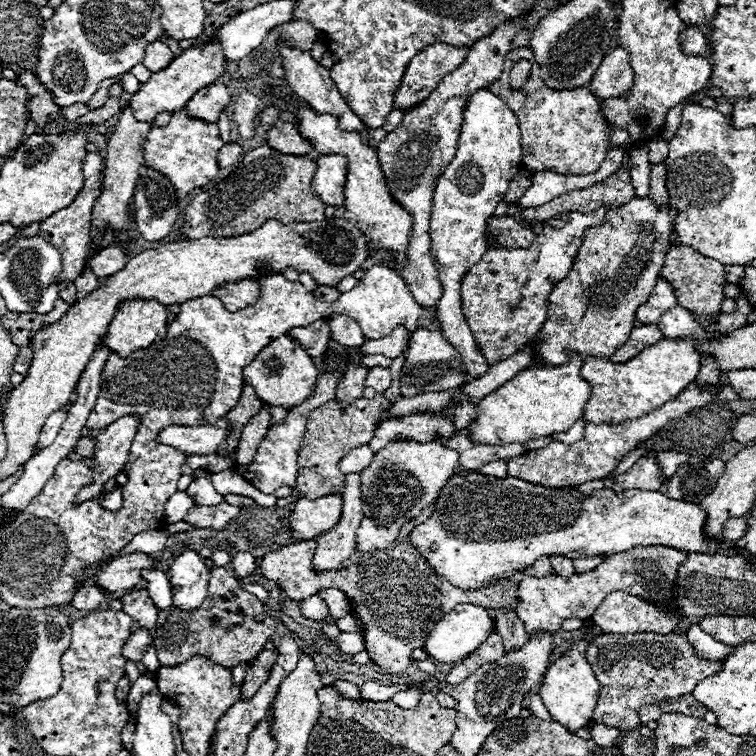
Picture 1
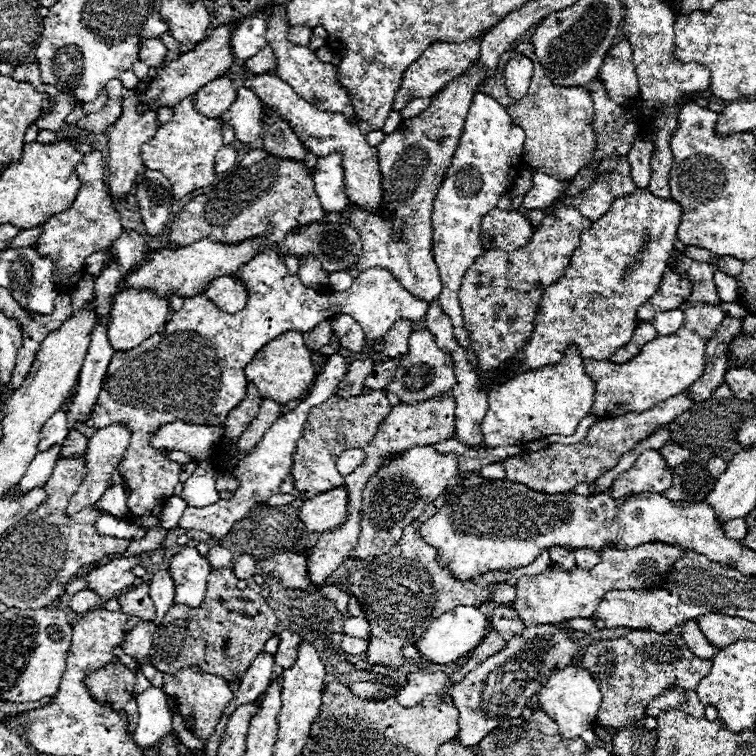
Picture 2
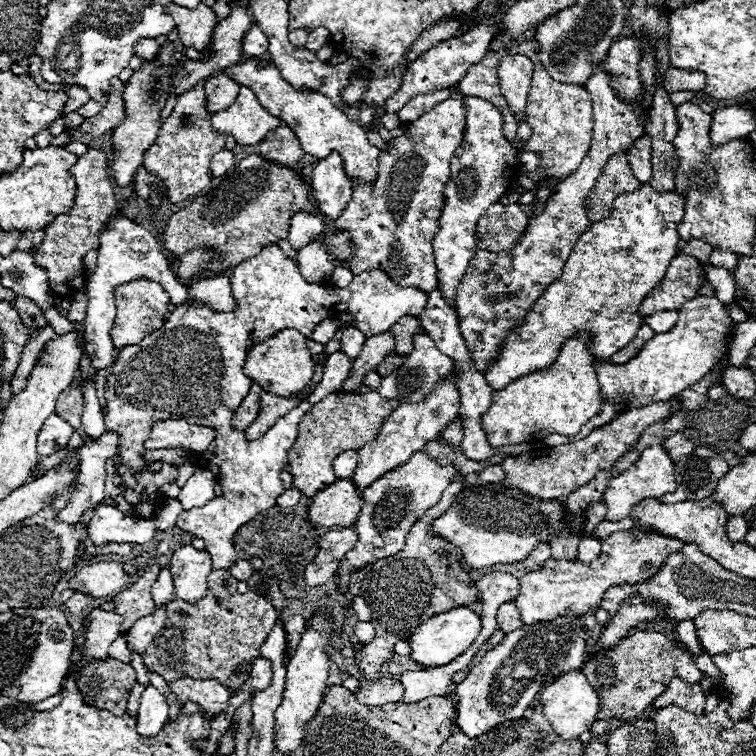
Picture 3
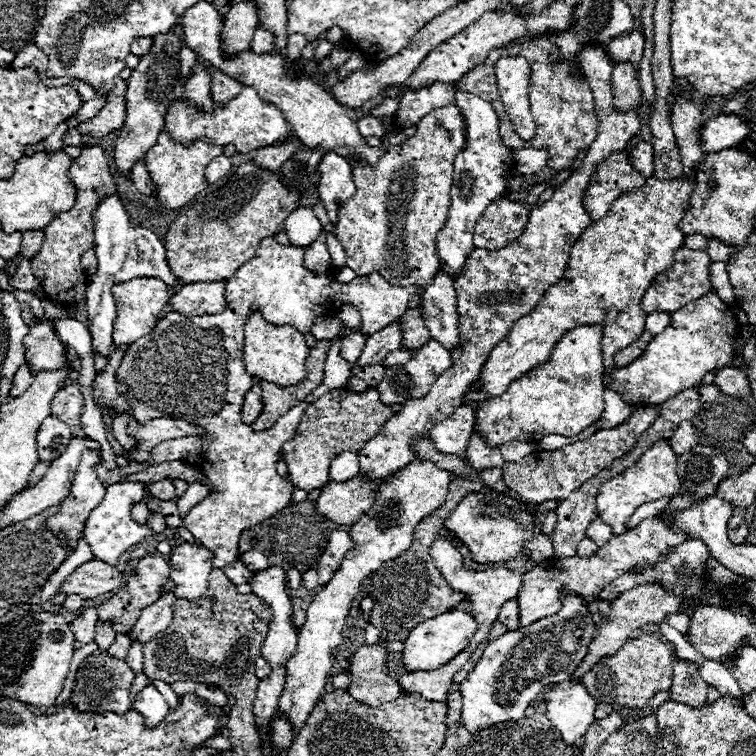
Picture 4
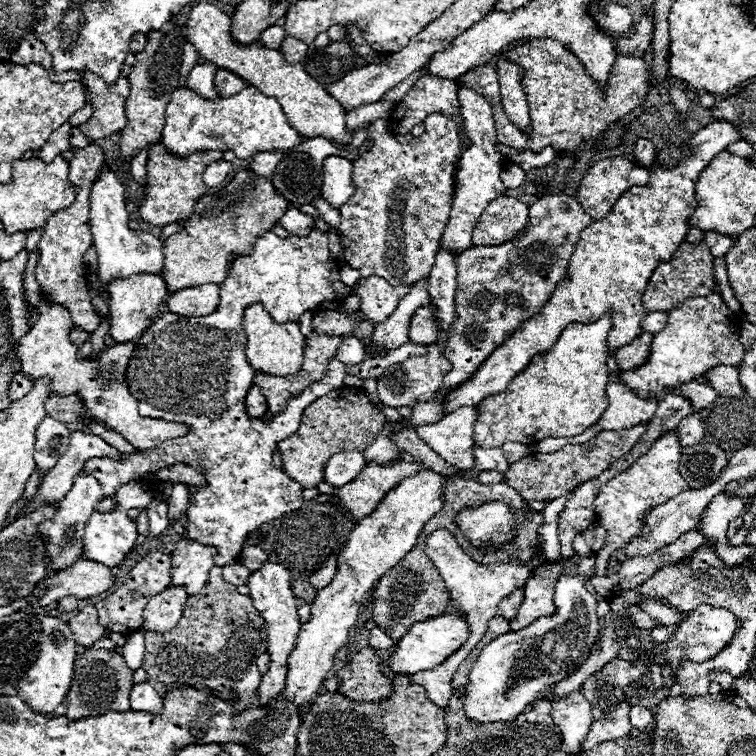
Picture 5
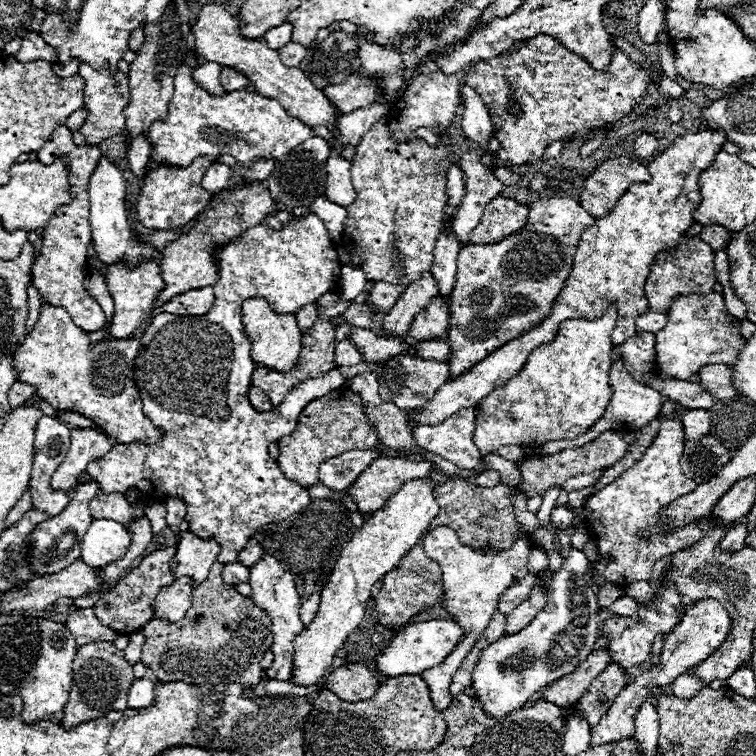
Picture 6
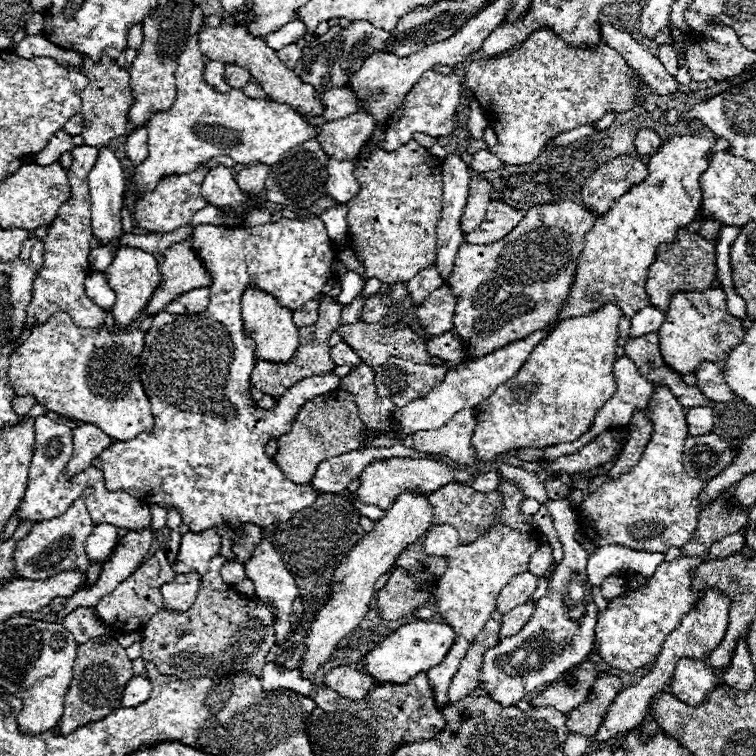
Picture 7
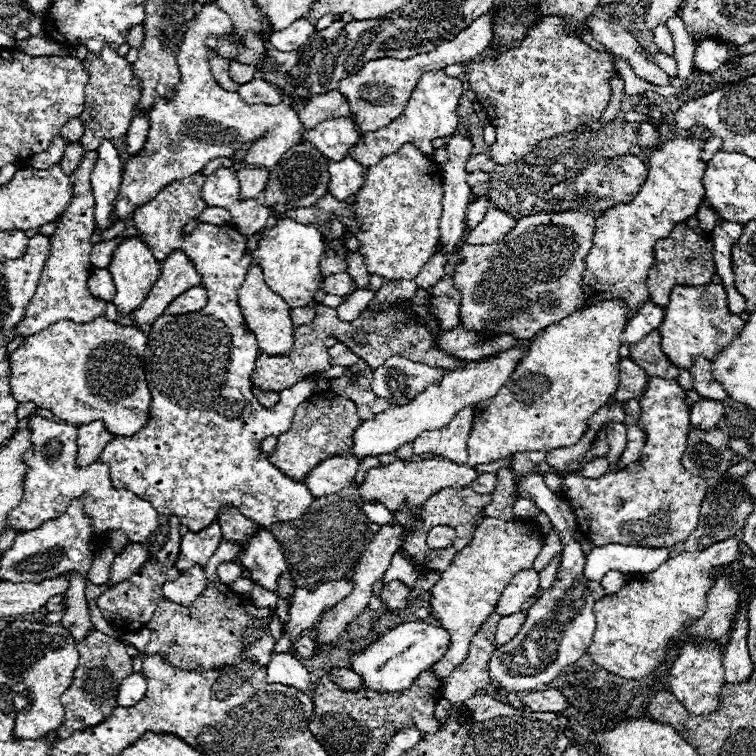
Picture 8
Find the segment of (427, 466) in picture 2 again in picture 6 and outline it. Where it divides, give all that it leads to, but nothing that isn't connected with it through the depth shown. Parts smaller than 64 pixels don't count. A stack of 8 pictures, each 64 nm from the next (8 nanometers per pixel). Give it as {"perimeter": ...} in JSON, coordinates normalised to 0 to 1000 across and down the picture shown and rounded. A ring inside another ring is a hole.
{"perimeter":[[[569,630],[558,635],[540,635],[526,653],[516,656],[500,677],[492,677],[484,685],[479,698],[474,698],[463,717],[452,725],[442,757],[423,786],[418,817],[394,839],[394,847],[389,847],[389,905],[415,907],[423,897],[429,897],[444,862],[455,854],[463,836],[479,823],[492,775],[505,767],[508,759],[516,757],[540,728],[545,728],[545,722],[553,720],[553,714],[563,706],[569,688],[582,677],[582,669],[574,661],[574,646],[577,638]]]}

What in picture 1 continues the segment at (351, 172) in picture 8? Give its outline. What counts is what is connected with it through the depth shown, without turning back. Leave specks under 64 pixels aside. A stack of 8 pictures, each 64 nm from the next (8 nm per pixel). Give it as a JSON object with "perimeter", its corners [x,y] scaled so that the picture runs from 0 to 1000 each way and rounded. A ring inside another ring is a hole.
{"perimeter":[[[426,204],[418,212],[421,222],[413,235],[415,257],[426,262],[429,270],[452,272],[455,270],[455,241],[460,230],[460,212],[452,204]]]}

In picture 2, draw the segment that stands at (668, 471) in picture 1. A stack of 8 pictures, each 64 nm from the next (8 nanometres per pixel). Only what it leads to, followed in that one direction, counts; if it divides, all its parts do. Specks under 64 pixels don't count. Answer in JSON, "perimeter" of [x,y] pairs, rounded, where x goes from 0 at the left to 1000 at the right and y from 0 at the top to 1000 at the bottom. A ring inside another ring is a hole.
{"perimeter":[[[889,585],[878,587],[878,593],[876,593],[873,598],[876,598],[876,606],[881,608],[881,614],[886,614],[886,619],[889,619],[889,622],[892,622],[897,614],[902,614],[905,608],[910,608],[910,606],[913,606],[913,595],[899,593],[899,590],[889,587]]]}

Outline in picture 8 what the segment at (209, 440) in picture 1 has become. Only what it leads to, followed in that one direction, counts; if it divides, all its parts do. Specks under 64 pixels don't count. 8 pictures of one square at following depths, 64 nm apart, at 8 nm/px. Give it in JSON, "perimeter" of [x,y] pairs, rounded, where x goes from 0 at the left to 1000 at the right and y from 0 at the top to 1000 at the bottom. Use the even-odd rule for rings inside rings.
{"perimeter":[[[138,418],[119,429],[98,429],[95,423],[79,423],[66,429],[50,442],[32,450],[26,460],[13,468],[13,508],[16,524],[24,532],[45,529],[50,540],[66,542],[71,550],[93,561],[116,561],[119,556],[135,556],[140,569],[151,577],[175,577],[188,569],[198,556],[198,516],[190,500],[190,460],[193,442],[153,426],[143,426]]]}

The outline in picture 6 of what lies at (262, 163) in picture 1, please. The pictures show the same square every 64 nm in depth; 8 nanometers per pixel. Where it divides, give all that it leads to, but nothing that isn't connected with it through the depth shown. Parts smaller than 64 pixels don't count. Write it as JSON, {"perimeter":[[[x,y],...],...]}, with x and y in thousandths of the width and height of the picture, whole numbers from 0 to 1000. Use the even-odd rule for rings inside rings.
{"perimeter":[[[336,238],[331,243],[312,243],[302,249],[299,254],[291,254],[278,262],[278,270],[272,278],[262,280],[257,288],[254,302],[235,312],[233,317],[222,320],[217,333],[214,333],[214,347],[212,347],[212,360],[217,368],[220,381],[206,397],[206,405],[217,405],[228,392],[235,386],[246,386],[254,381],[267,381],[267,378],[283,378],[288,373],[288,349],[286,349],[286,328],[294,323],[302,323],[304,317],[312,317],[320,312],[320,307],[349,296],[349,291],[360,283],[368,283],[368,267],[360,265],[354,249]]]}

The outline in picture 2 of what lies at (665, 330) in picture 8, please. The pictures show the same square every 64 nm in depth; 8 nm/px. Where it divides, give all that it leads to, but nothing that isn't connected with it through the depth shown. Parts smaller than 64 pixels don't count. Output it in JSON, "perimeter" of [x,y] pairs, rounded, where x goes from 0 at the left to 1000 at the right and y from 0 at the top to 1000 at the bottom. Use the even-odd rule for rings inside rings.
{"perimeter":[[[918,402],[905,407],[905,434],[889,444],[870,444],[857,452],[839,476],[828,481],[807,481],[804,476],[772,474],[772,489],[786,503],[786,534],[780,548],[799,553],[815,553],[836,545],[852,545],[860,537],[897,524],[918,508],[931,492],[931,455],[947,439],[947,431],[960,415],[952,405]]]}

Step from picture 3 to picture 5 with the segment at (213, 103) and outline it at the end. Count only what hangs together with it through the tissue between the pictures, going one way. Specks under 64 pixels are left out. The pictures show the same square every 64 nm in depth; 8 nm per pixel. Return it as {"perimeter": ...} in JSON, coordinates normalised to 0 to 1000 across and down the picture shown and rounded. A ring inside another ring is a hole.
{"perimeter":[[[288,93],[288,101],[283,103],[283,116],[288,116],[288,127],[302,130],[302,127],[315,124],[317,119],[323,119],[325,108],[317,106],[315,101],[310,101],[302,93]]]}

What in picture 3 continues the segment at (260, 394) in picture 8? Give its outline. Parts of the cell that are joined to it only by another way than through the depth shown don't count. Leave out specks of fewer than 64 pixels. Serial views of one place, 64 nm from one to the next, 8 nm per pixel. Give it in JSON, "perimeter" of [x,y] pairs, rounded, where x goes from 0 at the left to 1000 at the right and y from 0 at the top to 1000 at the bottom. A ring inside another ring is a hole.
{"perimeter":[[[333,505],[331,519],[325,521],[325,526],[320,529],[320,534],[310,545],[307,558],[310,558],[312,569],[325,569],[328,561],[333,561],[339,556],[341,542],[344,542],[344,519],[347,519],[347,513],[339,505]]]}

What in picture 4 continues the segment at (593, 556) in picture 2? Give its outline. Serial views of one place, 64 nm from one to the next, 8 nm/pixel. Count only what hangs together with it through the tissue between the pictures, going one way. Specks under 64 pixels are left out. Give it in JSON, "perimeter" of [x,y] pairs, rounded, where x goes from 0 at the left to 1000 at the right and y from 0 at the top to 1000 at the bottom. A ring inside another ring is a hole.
{"perimeter":[[[772,712],[772,714],[767,714],[767,720],[765,720],[765,725],[762,725],[762,733],[765,733],[765,735],[770,735],[770,738],[775,738],[775,735],[786,735],[786,730],[788,730],[788,728],[791,728],[788,717],[783,717],[783,714]]]}

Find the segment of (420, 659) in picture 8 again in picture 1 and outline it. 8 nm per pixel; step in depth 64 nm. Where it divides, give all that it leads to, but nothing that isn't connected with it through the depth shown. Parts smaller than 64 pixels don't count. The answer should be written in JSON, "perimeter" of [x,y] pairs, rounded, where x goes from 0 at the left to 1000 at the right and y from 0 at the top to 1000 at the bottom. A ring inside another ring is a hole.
{"perimeter":[[[606,799],[595,812],[590,812],[569,836],[566,847],[563,847],[563,862],[579,873],[579,876],[608,876],[614,873],[619,865],[624,865],[651,836],[656,833],[653,820],[648,817],[646,807],[630,799]]]}

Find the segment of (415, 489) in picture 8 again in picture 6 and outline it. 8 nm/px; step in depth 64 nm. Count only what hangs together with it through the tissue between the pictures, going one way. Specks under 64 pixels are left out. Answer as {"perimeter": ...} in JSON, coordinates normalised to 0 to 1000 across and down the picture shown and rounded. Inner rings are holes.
{"perimeter":[[[497,606],[460,646],[460,656],[471,664],[476,680],[489,680],[511,667],[513,656],[529,648],[537,635],[569,630],[566,608],[532,608],[532,606]]]}

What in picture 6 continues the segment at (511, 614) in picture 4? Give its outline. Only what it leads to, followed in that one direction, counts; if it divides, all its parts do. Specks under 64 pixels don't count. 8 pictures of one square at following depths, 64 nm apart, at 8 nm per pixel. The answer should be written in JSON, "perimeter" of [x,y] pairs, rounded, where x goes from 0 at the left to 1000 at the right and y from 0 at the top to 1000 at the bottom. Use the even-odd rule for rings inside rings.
{"perimeter":[[[696,762],[693,767],[685,767],[685,772],[680,770],[677,778],[672,778],[659,796],[659,810],[664,810],[667,815],[672,815],[685,799],[690,799],[698,788],[701,788],[701,778],[706,772],[706,762]]]}

